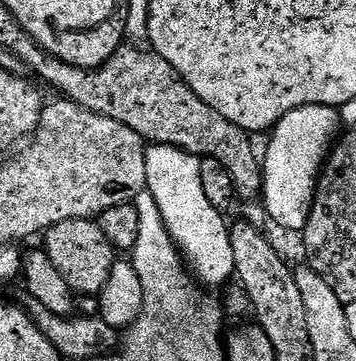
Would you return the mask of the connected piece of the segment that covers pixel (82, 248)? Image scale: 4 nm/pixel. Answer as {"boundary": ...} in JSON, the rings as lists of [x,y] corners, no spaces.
{"boundary":[[[67,219],[63,223],[55,223],[43,234],[43,248],[45,254],[55,263],[55,271],[67,279],[67,287],[77,295],[99,295],[107,281],[107,275],[111,273],[111,267],[115,260],[113,244],[103,235],[100,224],[93,219]]]}

